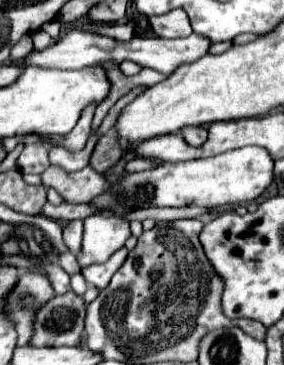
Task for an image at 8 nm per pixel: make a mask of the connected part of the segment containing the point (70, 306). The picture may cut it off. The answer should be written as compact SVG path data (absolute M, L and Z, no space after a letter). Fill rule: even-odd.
M67 292L45 302L33 320L31 346L75 346L83 332L85 302Z

